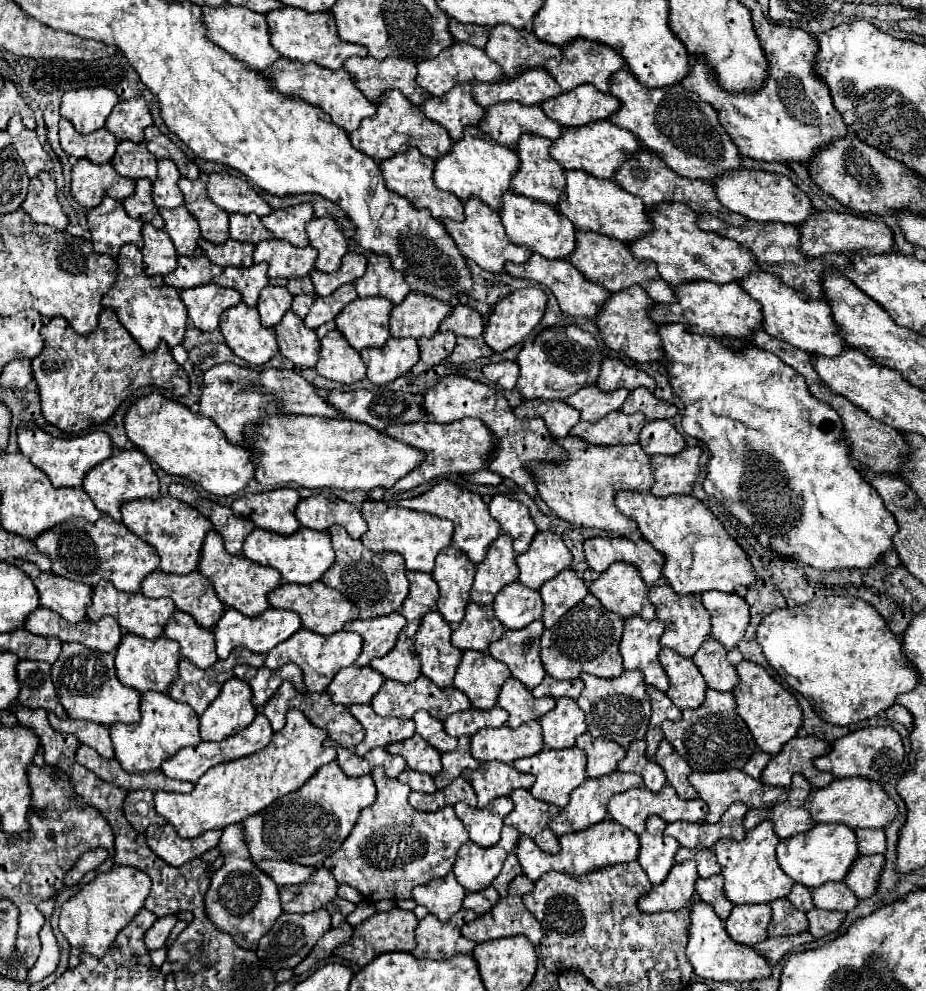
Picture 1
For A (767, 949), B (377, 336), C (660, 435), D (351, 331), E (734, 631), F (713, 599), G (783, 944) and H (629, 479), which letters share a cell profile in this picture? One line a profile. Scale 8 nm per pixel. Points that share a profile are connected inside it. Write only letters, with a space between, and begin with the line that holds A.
A G
B D
C
E F
H

